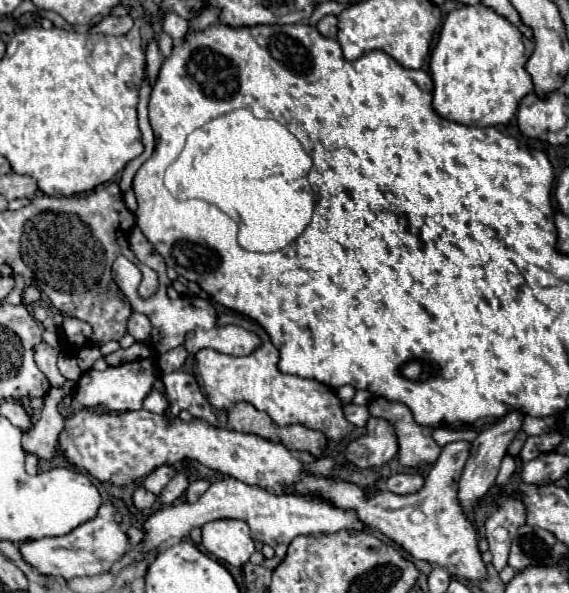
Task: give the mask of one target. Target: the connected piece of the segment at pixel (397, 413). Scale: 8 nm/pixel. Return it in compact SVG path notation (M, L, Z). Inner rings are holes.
M374 399L370 403L370 413L380 419L388 419L396 427L398 435L398 461L404 467L426 467L432 465L442 447L434 441L432 431L434 427L418 425L412 417L412 411L404 403L390 403L386 399Z

